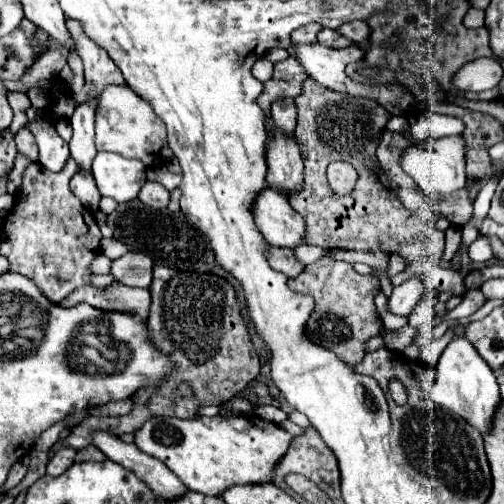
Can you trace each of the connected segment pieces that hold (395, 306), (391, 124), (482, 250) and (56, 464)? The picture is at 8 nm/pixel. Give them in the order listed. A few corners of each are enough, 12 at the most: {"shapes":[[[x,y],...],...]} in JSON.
{"shapes":[[[419,275],[393,289],[389,311],[409,315],[427,287]],[[391,115],[387,129],[405,133],[409,123],[405,117]],[[477,237],[467,255],[471,261],[489,261],[495,257],[487,237]],[[63,447],[47,463],[47,475],[65,473],[75,459],[75,449]]]}

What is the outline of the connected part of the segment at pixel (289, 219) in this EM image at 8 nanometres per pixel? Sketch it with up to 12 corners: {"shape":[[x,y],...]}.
{"shape":[[275,189],[257,193],[251,215],[265,241],[303,243],[303,217]]}

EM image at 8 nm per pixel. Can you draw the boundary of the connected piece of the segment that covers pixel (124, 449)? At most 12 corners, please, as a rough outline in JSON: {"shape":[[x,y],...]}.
{"shape":[[111,433],[93,437],[111,461],[133,471],[157,497],[187,487],[155,457]]}

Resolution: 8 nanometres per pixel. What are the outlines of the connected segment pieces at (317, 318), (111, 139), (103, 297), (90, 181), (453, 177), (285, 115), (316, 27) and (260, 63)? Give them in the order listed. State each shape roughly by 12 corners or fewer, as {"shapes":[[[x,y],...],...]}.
{"shapes":[[[331,257],[287,285],[315,299],[307,339],[347,365],[383,325],[379,279]],[[107,85],[95,115],[97,151],[169,157],[167,129],[129,85]],[[113,281],[107,291],[75,289],[59,305],[87,303],[139,315],[147,323],[149,289]],[[89,171],[73,175],[69,185],[83,205],[99,209],[101,193]],[[425,139],[401,153],[431,197],[465,187],[463,139]],[[293,99],[275,101],[271,115],[281,135],[295,131]],[[307,23],[291,35],[297,43],[315,43],[319,23]],[[265,57],[253,65],[253,77],[267,81],[273,75],[273,63]]]}

